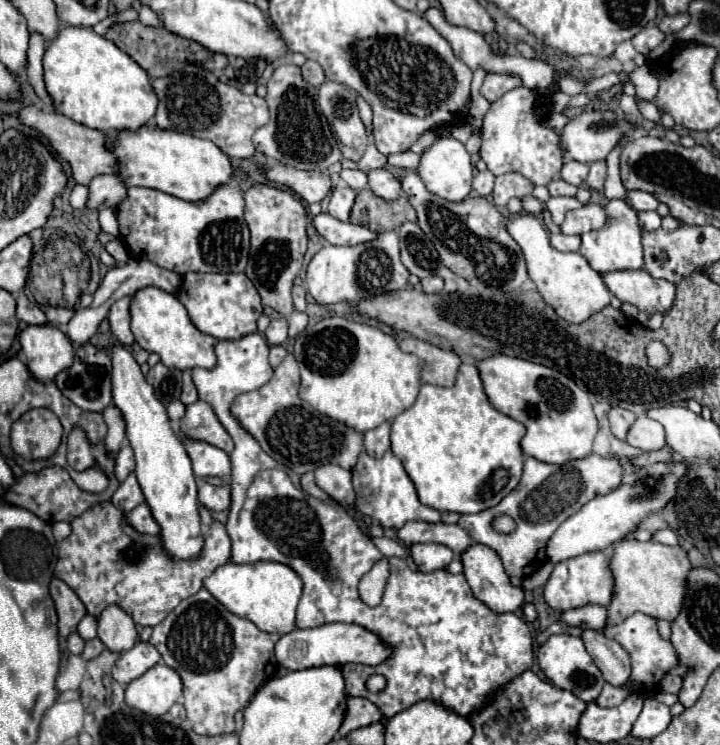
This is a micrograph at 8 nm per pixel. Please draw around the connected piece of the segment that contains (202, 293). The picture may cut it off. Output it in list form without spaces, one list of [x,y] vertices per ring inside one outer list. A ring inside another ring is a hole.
[[[187,273],[177,299],[185,305],[193,325],[215,339],[239,339],[257,331],[261,297],[245,273]]]

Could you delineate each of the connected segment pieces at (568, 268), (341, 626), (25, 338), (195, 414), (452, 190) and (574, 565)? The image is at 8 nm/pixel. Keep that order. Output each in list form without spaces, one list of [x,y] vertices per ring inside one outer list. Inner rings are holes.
[[[531,213],[509,215],[505,221],[505,229],[509,231],[509,235],[513,235],[517,245],[521,247],[527,261],[529,277],[537,285],[537,291],[555,309],[559,317],[571,323],[581,323],[609,305],[611,293],[605,287],[601,275],[593,271],[591,265],[579,253],[561,253],[553,249],[549,243],[549,233],[545,233],[547,229],[543,225],[543,219]]]
[[[327,623],[313,629],[293,629],[287,635],[281,635],[281,639],[275,645],[275,657],[279,665],[283,665],[289,671],[301,671],[309,667],[321,667],[321,665],[345,665],[345,663],[365,663],[365,665],[379,665],[389,657],[389,647],[371,631],[359,627],[359,625],[347,625],[347,623]]]
[[[29,325],[19,335],[21,351],[27,359],[29,373],[39,383],[51,383],[57,373],[73,363],[73,345],[65,333],[53,325]]]
[[[197,401],[197,403],[187,405],[187,411],[179,423],[179,431],[187,439],[205,441],[209,445],[215,445],[215,447],[227,451],[227,453],[233,451],[233,439],[219,423],[211,405],[207,405],[205,401]]]
[[[437,137],[435,143],[421,153],[421,163],[417,167],[417,173],[431,193],[447,201],[463,201],[471,193],[471,179],[473,179],[471,155],[467,153],[465,145],[453,137]]]
[[[603,551],[585,553],[585,555],[565,559],[555,565],[549,581],[545,583],[545,601],[549,607],[553,607],[561,613],[575,609],[575,607],[583,607],[587,603],[609,605],[611,587],[613,587],[613,577],[609,571],[609,557]]]

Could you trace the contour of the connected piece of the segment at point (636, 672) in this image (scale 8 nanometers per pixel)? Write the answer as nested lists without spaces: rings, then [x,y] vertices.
[[[635,613],[629,619],[625,619],[619,625],[607,625],[603,631],[609,639],[617,641],[631,659],[631,677],[627,679],[627,683],[623,687],[631,687],[635,685],[639,691],[657,691],[657,685],[661,681],[661,677],[665,677],[669,673],[669,669],[679,665],[677,659],[677,651],[673,651],[673,645],[669,639],[663,639],[657,631],[657,621],[645,613]]]

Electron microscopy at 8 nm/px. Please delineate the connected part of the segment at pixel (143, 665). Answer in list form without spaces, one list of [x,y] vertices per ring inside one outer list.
[[[137,643],[133,649],[121,653],[113,667],[113,679],[119,683],[131,683],[133,679],[141,677],[147,669],[157,665],[161,661],[159,651],[151,643]]]

